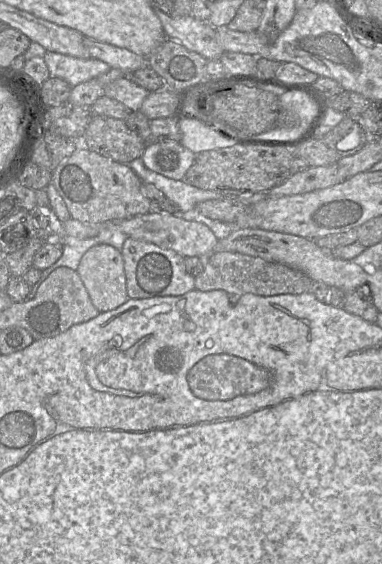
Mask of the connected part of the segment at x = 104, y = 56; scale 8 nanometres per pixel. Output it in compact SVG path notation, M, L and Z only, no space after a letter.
M83 38L83 44L91 58L99 59L107 63L111 68L120 69L125 74L132 74L136 70L147 65L147 57L138 55L127 49L99 42L93 38Z

